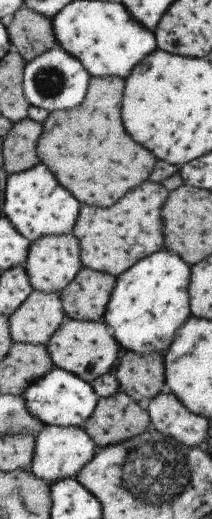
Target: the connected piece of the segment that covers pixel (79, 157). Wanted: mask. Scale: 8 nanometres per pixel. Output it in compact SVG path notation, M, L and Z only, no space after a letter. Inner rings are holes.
M91 77L84 100L67 111L53 111L42 123L42 132L35 146L39 161L77 202L95 206L95 178L97 178L97 206L111 206L127 190L139 186L151 172L156 159L135 144L121 126L119 104L124 80L117 77Z

